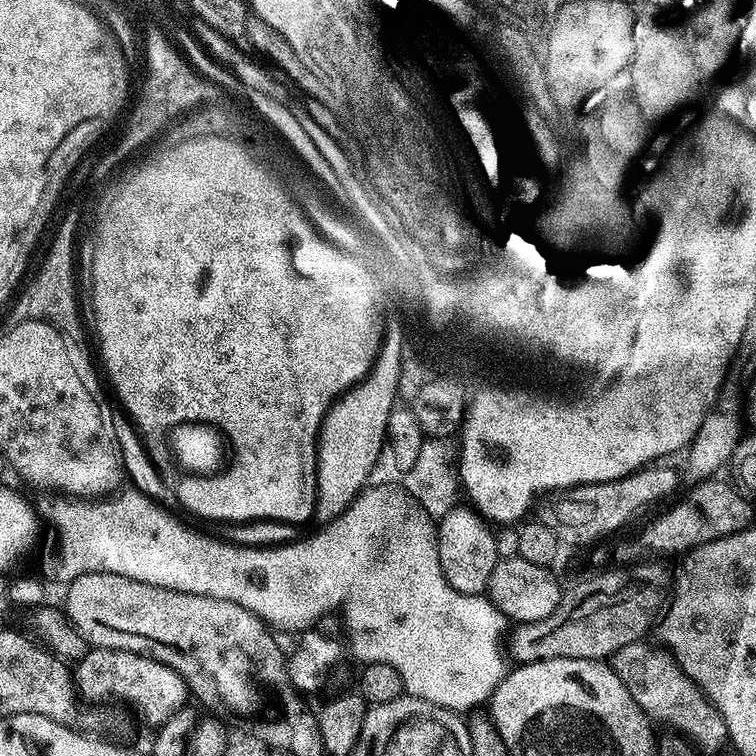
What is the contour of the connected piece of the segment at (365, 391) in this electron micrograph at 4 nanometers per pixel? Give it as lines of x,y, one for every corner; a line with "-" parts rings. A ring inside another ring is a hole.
392,322
390,324
390,333
391,336
386,336
386,340
382,342
382,348
384,352
382,352
382,358
380,358
380,362
376,362
372,365
371,371
368,372
359,383
351,386
347,392
344,392
343,395
339,397
332,404
332,407
329,408
327,415
324,416
324,420
320,425
320,433
317,436
317,447
316,447
316,502
315,502
315,510
313,512
313,517
315,521
320,524
325,524
331,521
334,517
337,517
338,514
342,513
353,503
356,498
357,493
363,491
363,488
367,485
367,478
372,470
372,468
376,464
376,460
381,452
383,453
384,450
384,443
387,437
387,429
388,429
388,422
389,422
389,414
393,412
396,406
396,401
398,398
398,384
400,380
400,370
402,366
401,362
401,348
402,348
402,335
398,333
398,326

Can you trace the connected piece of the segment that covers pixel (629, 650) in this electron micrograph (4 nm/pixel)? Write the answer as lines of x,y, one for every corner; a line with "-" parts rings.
648,642
622,646
622,650
610,658
612,669
618,678
622,678
649,720
673,728
676,731
673,733
679,734
701,753
722,751
724,743
727,745
730,740
722,714
708,695
681,670
671,651
660,648
651,648

